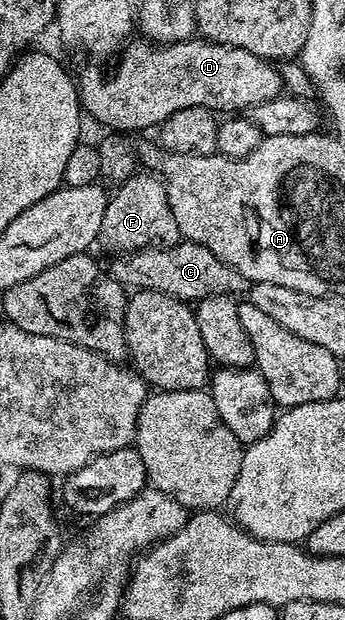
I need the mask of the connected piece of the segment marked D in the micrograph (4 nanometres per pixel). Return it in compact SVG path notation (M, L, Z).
M139 37L122 48L118 59L115 75L103 76L95 67L87 67L77 75L82 110L107 127L103 129L115 133L154 128L173 117L173 113L190 107L204 107L216 113L243 113L284 90L274 62L249 53L249 49L210 43L202 37L162 45Z

